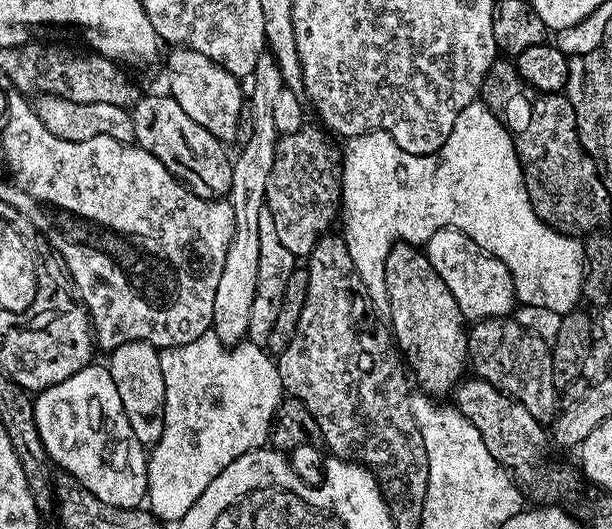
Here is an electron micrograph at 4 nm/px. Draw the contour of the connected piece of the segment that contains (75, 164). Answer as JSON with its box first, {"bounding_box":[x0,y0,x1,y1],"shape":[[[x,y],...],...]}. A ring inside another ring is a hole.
{"bounding_box":[19,103,234,353],"shape":[[[29,103],[24,107],[24,212],[19,218],[32,222],[36,231],[44,234],[44,239],[61,255],[62,266],[88,313],[90,330],[94,343],[105,353],[111,353],[117,347],[127,343],[148,343],[150,346],[163,349],[165,347],[181,347],[198,337],[209,334],[214,317],[214,293],[217,292],[218,281],[221,280],[223,265],[226,264],[227,249],[234,235],[234,209],[227,198],[203,199],[198,197],[190,188],[179,183],[146,149],[132,143],[114,141],[114,137],[90,137],[90,141],[62,141],[62,137],[54,137],[42,121],[36,116],[33,106]],[[100,276],[100,287],[96,287],[95,277]]]}

